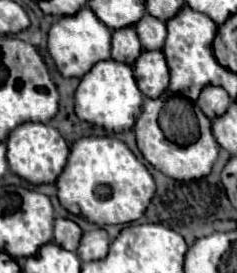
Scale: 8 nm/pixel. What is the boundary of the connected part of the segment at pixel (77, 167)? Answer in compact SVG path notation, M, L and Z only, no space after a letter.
M83 137L75 141L67 165L55 185L61 205L69 213L81 215L95 225L131 223L143 217L151 197L155 195L155 181L147 167L123 141L113 137Z

